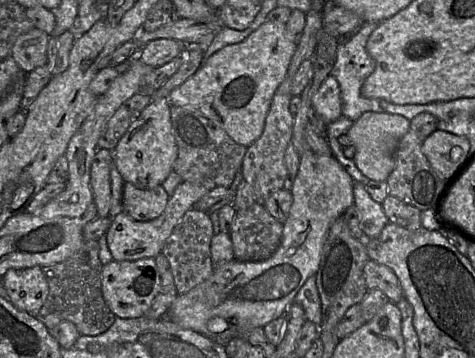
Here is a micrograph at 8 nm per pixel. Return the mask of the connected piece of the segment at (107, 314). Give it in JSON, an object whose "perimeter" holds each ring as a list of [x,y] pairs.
{"perimeter":[[[95,240],[85,241],[76,253],[62,262],[41,266],[49,291],[35,317],[48,329],[62,321],[70,321],[83,336],[95,336],[107,331],[114,323],[116,316],[103,297],[103,266],[99,258],[99,243]]]}

